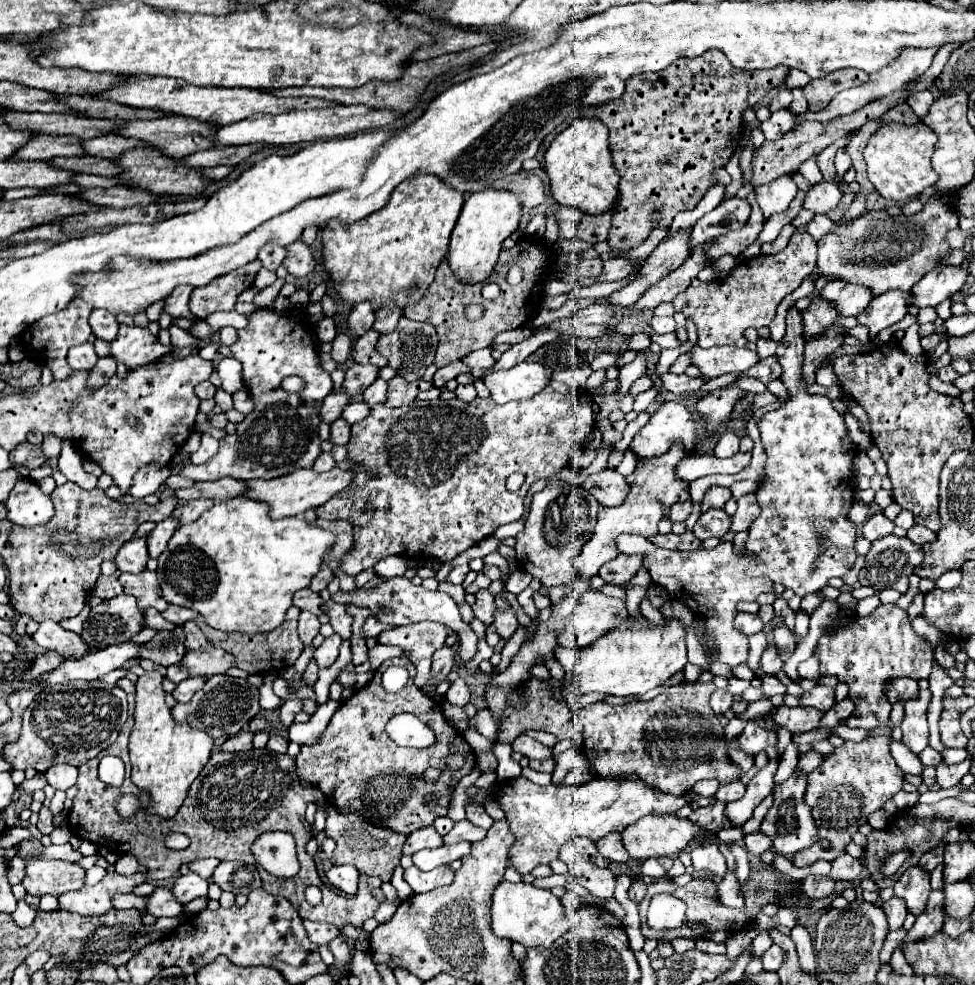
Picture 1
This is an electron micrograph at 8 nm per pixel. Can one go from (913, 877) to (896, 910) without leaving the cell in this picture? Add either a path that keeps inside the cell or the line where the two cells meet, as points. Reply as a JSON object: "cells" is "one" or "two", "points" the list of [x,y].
{"cells":"two","points":[[894,896],[896,898],[902,898],[902,900],[904,900],[908,912]]}

